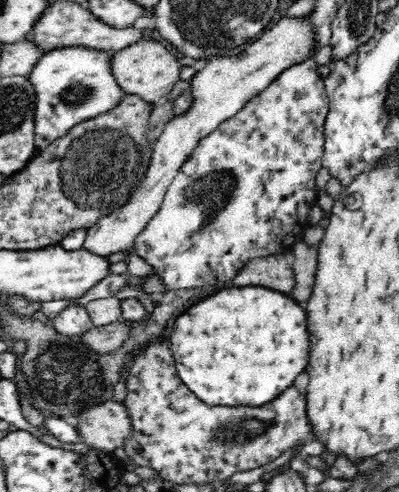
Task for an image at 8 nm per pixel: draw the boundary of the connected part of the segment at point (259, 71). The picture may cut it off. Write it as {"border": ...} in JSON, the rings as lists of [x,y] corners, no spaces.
{"border":[[[285,17],[255,38],[243,53],[206,60],[204,68],[196,72],[189,81],[189,93],[192,97],[189,110],[182,115],[175,115],[175,118],[166,124],[164,131],[153,144],[147,172],[138,182],[128,202],[120,208],[112,209],[87,230],[83,248],[104,258],[127,250],[130,253],[127,258],[127,272],[130,275],[146,278],[152,274],[152,267],[136,255],[134,238],[158,212],[166,191],[177,177],[181,166],[206,136],[214,133],[218,126],[238,114],[249,100],[266,90],[280,72],[310,56],[310,50],[312,31],[306,17],[298,20]]]}

